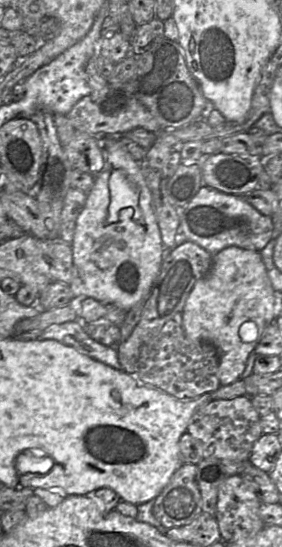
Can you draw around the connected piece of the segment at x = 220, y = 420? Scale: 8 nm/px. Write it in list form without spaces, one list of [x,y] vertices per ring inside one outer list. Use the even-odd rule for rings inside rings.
[[[237,396],[217,399],[200,406],[191,417],[187,433],[202,445],[202,458],[215,457],[232,461],[246,461],[256,441],[263,434],[261,416],[255,410],[251,397]]]

